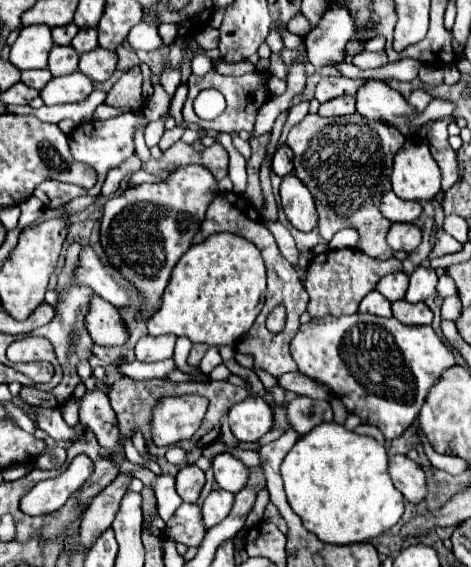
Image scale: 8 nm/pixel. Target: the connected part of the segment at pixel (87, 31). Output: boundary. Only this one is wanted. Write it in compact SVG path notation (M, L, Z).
M83 28L79 30L79 34L73 38L73 48L83 54L83 52L91 52L95 50L99 44L97 44L97 30L95 28Z

